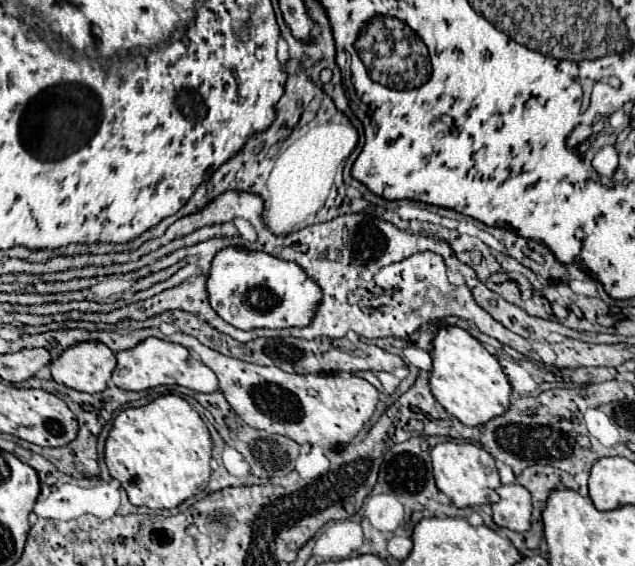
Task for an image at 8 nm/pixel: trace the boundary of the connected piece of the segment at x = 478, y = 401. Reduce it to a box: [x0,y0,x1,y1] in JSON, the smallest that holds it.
[429,327,511,425]

